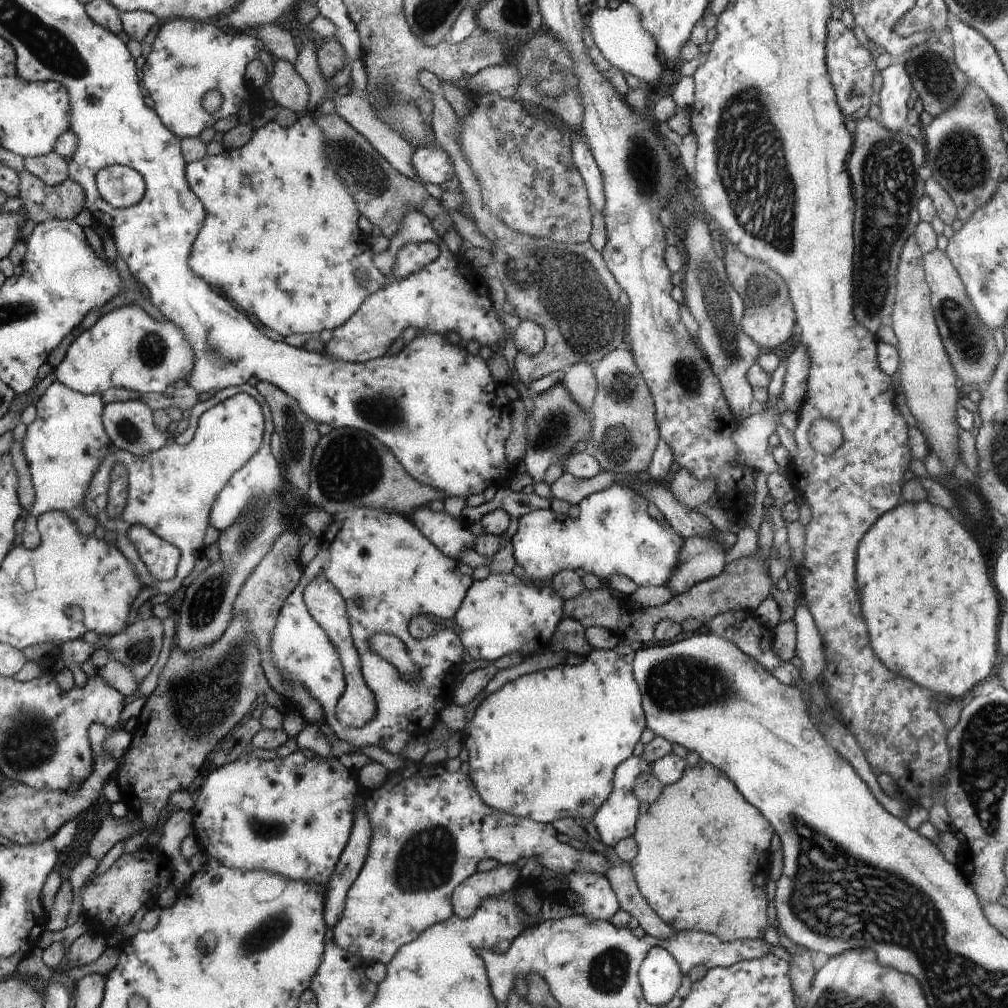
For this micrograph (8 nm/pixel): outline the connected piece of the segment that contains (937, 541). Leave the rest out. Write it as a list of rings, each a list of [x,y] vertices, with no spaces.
[[[926,500],[922,504],[906,502],[906,504],[900,504],[898,508],[886,512],[882,518],[878,518],[878,522],[874,522],[874,526],[866,532],[866,536],[862,538],[856,549],[856,582],[858,584],[862,618],[866,622],[870,646],[872,646],[874,654],[878,654],[880,662],[892,674],[898,674],[902,678],[910,678],[914,684],[918,684],[926,690],[938,692],[938,694],[946,694],[950,698],[962,698],[966,692],[969,692],[972,688],[976,689],[977,686],[982,684],[984,678],[990,676],[990,672],[996,664],[996,654],[998,654],[996,618],[998,618],[998,602],[1001,600],[996,594],[996,588],[992,586],[992,582],[988,578],[986,562],[984,562],[984,556],[982,556],[978,544],[974,542],[970,532],[964,530],[946,510],[942,510],[938,506],[932,506]]]

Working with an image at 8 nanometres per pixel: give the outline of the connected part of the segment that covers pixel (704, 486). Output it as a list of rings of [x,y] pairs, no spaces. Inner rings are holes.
[[[680,468],[672,482],[668,484],[670,494],[674,500],[690,510],[695,510],[699,505],[707,504],[710,496],[714,494],[714,478],[708,478],[706,482],[694,478],[688,470]]]

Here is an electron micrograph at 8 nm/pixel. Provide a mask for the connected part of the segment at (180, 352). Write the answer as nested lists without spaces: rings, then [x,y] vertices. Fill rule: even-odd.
[[[128,304],[103,313],[88,330],[79,334],[68,348],[62,362],[53,370],[56,382],[80,394],[102,394],[113,386],[135,393],[161,394],[178,380],[187,380],[194,368],[194,352],[184,334],[170,320],[154,320],[140,305]]]

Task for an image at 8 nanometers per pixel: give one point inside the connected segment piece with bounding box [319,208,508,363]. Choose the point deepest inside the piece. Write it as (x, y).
(447, 295)

